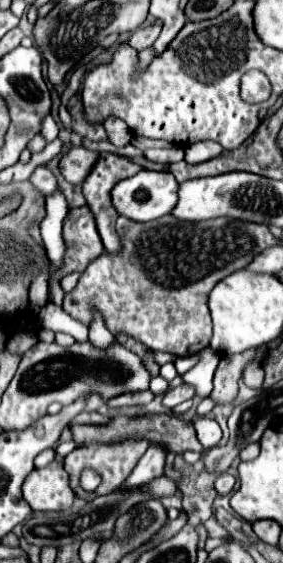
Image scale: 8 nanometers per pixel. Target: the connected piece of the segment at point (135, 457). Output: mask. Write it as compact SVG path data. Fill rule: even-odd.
M119 443L119 447L107 447L107 445L95 445L95 447L77 447L73 449L67 457L65 457L65 471L69 473L71 477L71 487L75 487L75 493L83 499L95 499L95 497L101 497L101 495L109 495L113 493L119 483L123 483L123 479L127 479L127 475L131 475L131 471L135 469L135 465L139 463L139 459L143 457L143 453L147 451L149 443ZM89 467L93 471L97 471L101 475L101 485L95 489L95 491L85 491L81 489L79 485L79 477L81 477L81 471Z

